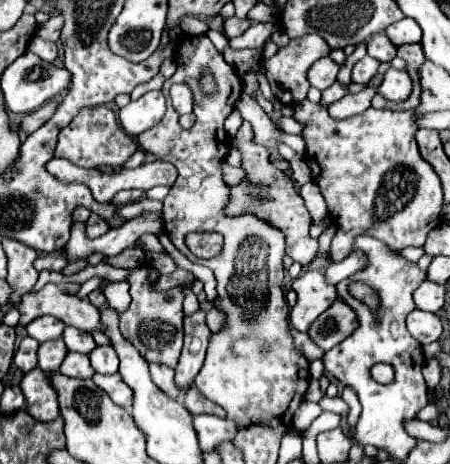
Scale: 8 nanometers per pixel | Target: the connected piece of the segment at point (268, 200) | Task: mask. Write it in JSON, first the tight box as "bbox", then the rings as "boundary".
{"bbox":[225,121,317,265],"boundary":[[[243,121],[243,125],[235,133],[235,137],[231,139],[231,147],[237,147],[237,151],[241,153],[241,159],[243,159],[241,169],[245,171],[245,179],[239,185],[229,187],[231,199],[225,205],[225,215],[235,217],[235,215],[251,213],[259,219],[265,219],[269,225],[273,225],[287,237],[287,255],[291,255],[301,265],[309,265],[317,255],[317,241],[311,239],[311,235],[309,235],[311,215],[295,187],[295,181],[291,181],[291,177],[287,177],[287,173],[283,173],[281,169],[277,169],[275,165],[269,163],[269,149],[253,141],[251,123]]]}

